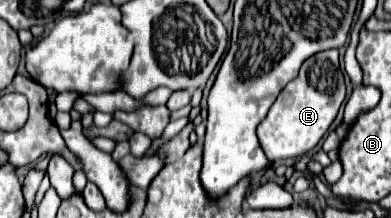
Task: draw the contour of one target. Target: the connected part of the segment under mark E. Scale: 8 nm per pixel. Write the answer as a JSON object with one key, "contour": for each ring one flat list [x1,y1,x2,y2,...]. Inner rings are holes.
{"contour":[[324,50,308,58,300,66,298,76,292,82,288,82,286,88,278,94,268,116,258,124,256,134,266,158,270,162,276,162,308,154,328,132,330,124,334,122,340,110,340,104,344,102,344,96,346,86,344,72,340,70,338,62,338,50]]}

